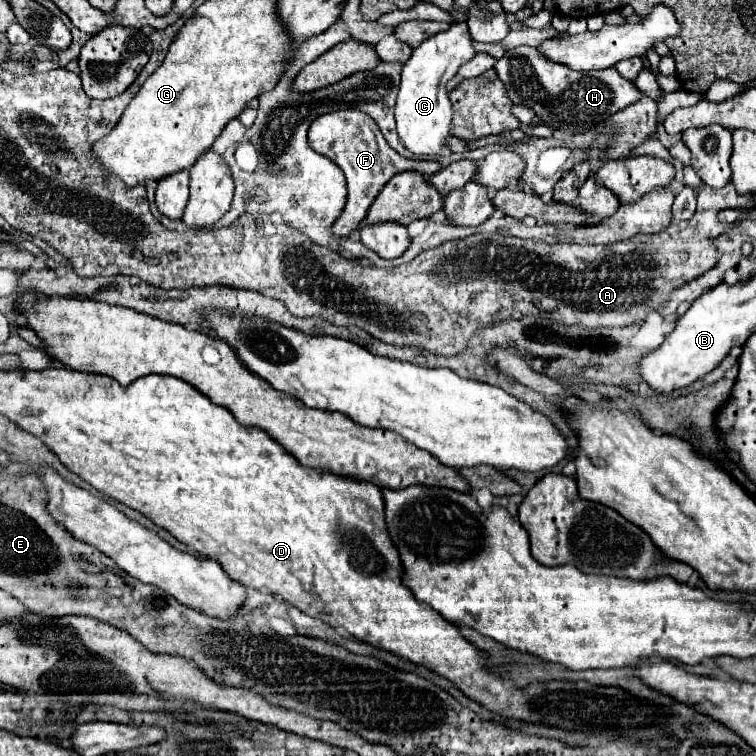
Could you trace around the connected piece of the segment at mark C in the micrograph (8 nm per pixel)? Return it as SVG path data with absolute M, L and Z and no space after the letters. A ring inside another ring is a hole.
M453 23L447 31L441 31L425 39L417 49L413 49L411 59L405 63L401 73L401 85L395 105L395 121L401 143L417 155L441 155L445 149L445 139L451 135L451 103L445 89L447 81L453 79L463 63L475 57L473 39L469 35L467 23Z

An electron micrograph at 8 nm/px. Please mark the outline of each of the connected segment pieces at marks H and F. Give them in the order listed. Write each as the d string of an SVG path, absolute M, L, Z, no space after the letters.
M517 47L507 51L495 63L497 77L505 83L505 91L513 105L525 105L535 111L535 119L557 131L583 133L595 125L601 125L613 113L633 105L643 93L623 79L615 67L603 71L573 71L561 63L553 63L539 55L535 47Z
M355 109L319 115L309 127L309 145L313 151L333 159L347 177L349 197L347 197L347 205L345 205L341 217L337 219L337 223L331 229L335 237L349 237L353 231L357 231L361 227L361 221L365 219L373 199L381 193L381 189L387 185L387 181L393 175L403 173L403 171L417 171L421 175L431 177L433 173L443 169L437 161L423 161L423 159L411 161L411 159L401 157L397 151L393 151L389 147L389 143L381 135L377 123L367 113L355 111Z

